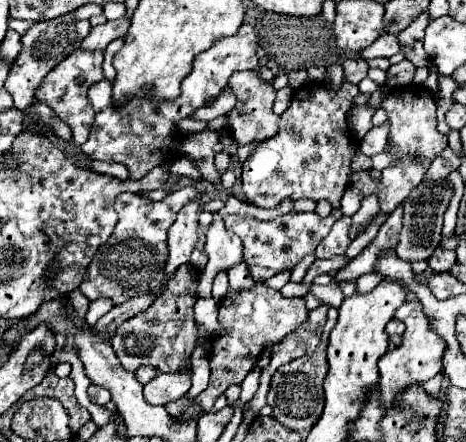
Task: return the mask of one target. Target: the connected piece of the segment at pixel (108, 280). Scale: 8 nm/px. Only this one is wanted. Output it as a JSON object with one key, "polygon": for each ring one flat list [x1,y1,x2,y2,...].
{"polygon":[[185,186,161,202,151,202,139,194,121,194,115,200,115,210,119,214,119,222,115,226,113,236,97,250,93,264,89,264,87,280,81,284,81,292,89,296,89,300,111,298,113,304,123,304,131,296,139,296,155,288,165,278,165,256,167,256,167,230,177,218,177,212,189,204,191,200,199,200,201,194,195,186]]}

